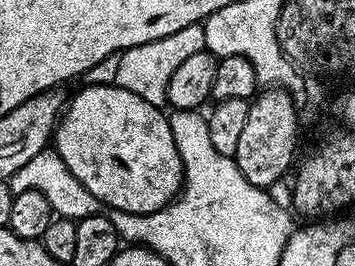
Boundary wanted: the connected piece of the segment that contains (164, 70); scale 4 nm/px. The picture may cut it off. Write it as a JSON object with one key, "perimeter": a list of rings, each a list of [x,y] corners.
{"perimeter":[[[195,23],[188,25],[184,29],[178,29],[177,32],[167,34],[166,37],[159,38],[158,41],[147,42],[146,45],[132,46],[130,49],[121,52],[116,59],[116,71],[113,80],[115,84],[124,89],[128,89],[130,93],[137,94],[142,100],[150,102],[155,107],[161,108],[167,102],[167,93],[169,81],[173,77],[175,70],[179,68],[191,56],[205,50],[206,35],[203,24]]]}

